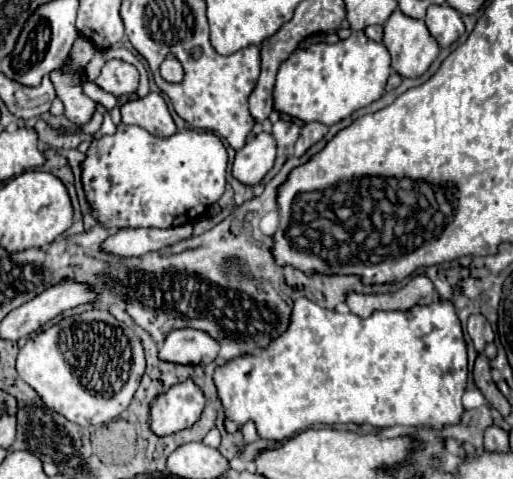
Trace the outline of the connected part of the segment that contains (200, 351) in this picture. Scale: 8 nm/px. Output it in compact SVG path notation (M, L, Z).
M194 328L172 330L160 346L160 358L176 364L208 364L218 356L220 344Z

